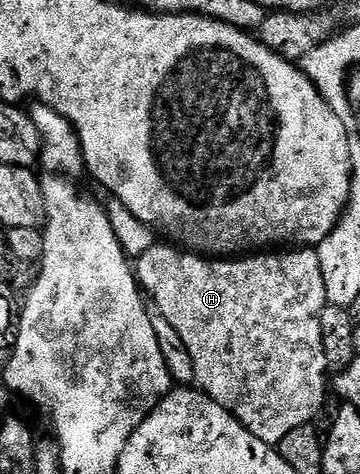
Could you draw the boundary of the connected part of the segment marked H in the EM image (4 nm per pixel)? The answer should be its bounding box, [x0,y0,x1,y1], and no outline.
[136,244,328,447]

